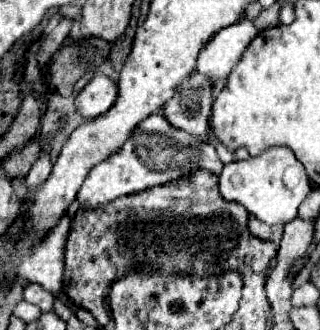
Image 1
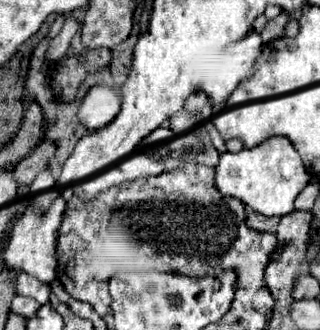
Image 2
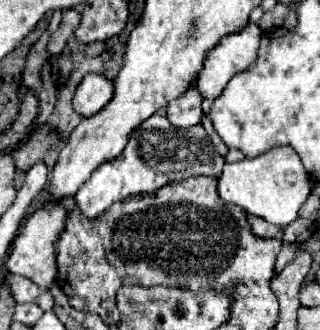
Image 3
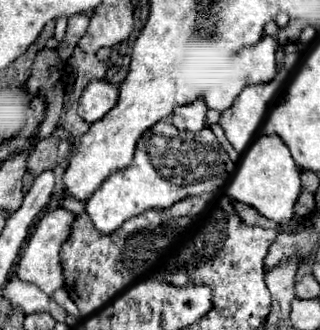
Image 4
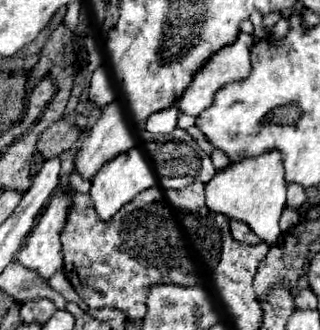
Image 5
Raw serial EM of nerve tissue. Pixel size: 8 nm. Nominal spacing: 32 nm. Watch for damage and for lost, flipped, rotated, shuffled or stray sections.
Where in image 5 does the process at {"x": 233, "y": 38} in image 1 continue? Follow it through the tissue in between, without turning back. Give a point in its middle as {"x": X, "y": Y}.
{"x": 231, "y": 65}

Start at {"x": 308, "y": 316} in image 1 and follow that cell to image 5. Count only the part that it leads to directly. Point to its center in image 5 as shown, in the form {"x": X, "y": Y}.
{"x": 305, "y": 327}

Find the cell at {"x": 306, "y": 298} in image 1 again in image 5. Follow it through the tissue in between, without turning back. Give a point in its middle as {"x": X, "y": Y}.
{"x": 306, "y": 299}

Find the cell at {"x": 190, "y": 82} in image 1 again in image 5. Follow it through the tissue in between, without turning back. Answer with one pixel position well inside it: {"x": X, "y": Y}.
{"x": 162, "y": 123}

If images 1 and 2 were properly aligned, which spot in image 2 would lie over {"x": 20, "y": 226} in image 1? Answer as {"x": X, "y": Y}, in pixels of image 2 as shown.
{"x": 16, "y": 215}

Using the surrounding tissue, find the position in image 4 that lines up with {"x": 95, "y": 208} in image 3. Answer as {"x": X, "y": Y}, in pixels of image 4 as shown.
{"x": 108, "y": 220}

